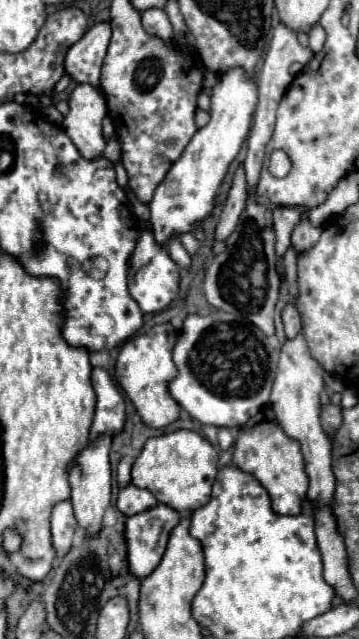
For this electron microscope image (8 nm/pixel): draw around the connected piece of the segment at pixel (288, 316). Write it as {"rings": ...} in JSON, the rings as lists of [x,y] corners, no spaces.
{"rings":[[[288,304],[282,312],[282,320],[284,320],[284,328],[286,328],[286,336],[292,340],[294,336],[298,336],[298,332],[302,332],[302,320],[298,310],[294,308],[294,304]]]}

